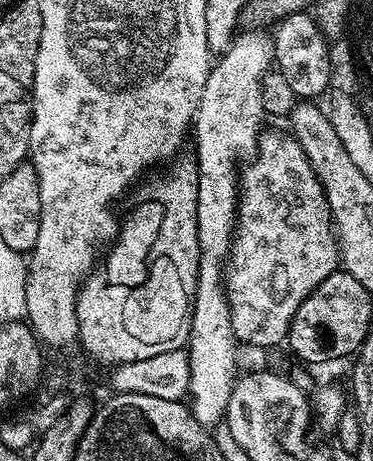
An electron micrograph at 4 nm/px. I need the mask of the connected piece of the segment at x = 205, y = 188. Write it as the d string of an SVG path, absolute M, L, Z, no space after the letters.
M269 31L267 32L242 32L237 33L229 49L217 57L216 63L211 67L208 74L208 82L204 82L204 91L200 94L200 102L196 106L196 114L192 125L192 140L194 136L194 148L198 151L196 163L198 166L198 201L196 202L196 222L198 223L198 241L200 242L200 262L198 263L198 281L194 287L194 313L190 319L190 339L188 341L188 355L190 357L190 388L188 391L188 407L196 422L203 426L218 426L223 423L228 406L228 398L234 389L236 371L234 367L238 364L239 345L234 338L232 330L232 318L230 317L230 307L226 301L226 286L224 283L224 273L226 270L226 261L230 258L230 246L234 239L234 225L238 222L238 186L240 183L240 165L249 161L254 153L258 151L258 138L264 131L264 113L262 111L262 79L266 77L267 72L271 71L274 64L274 42Z

